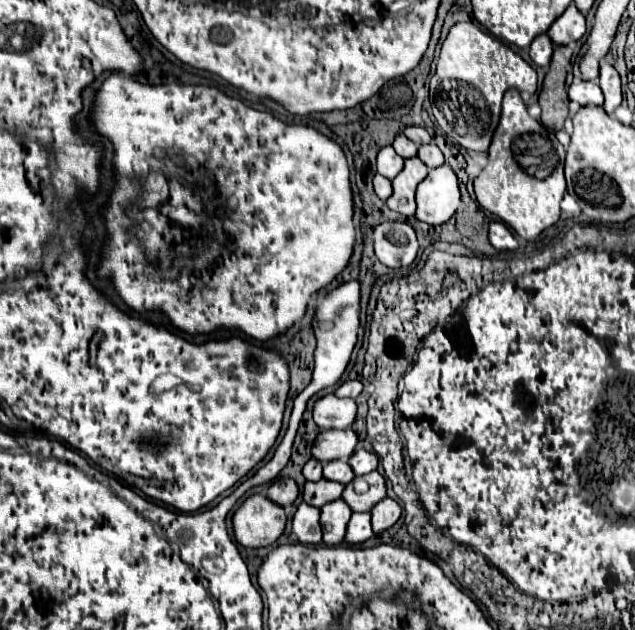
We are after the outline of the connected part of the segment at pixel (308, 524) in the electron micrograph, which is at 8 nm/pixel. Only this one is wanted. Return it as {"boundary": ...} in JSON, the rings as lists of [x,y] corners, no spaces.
{"boundary":[[[302,502],[294,514],[292,530],[302,544],[320,544],[322,542],[322,528],[320,528],[320,508]]]}

